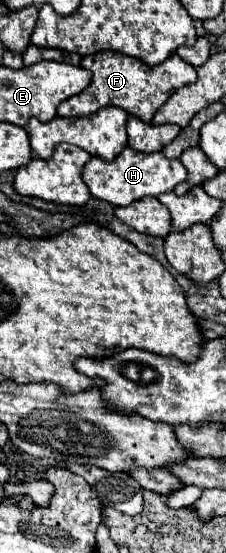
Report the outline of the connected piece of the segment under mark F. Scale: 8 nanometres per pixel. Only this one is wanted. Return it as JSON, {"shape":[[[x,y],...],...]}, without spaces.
{"shape":[[[100,51],[100,53],[92,53],[84,57],[82,67],[92,71],[92,81],[88,89],[60,103],[58,107],[60,117],[84,117],[84,115],[96,113],[102,107],[116,105],[128,111],[130,115],[140,117],[144,123],[150,123],[154,113],[170,99],[170,95],[178,87],[196,81],[196,69],[184,63],[176,53],[170,55],[164,63],[150,67],[150,65],[144,65],[136,57],[126,57],[116,51]]]}

